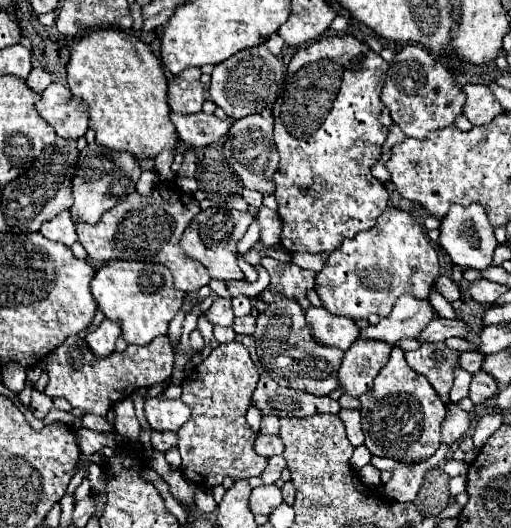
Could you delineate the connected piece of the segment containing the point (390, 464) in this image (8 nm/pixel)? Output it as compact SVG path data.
M443 443L433 457L421 463L399 463L387 457L373 457L371 463L381 471L387 469L392 473L391 479L384 485L388 499L399 503L412 502L417 497L419 483L423 483L425 473L437 463L445 461L449 451L451 451L451 445Z

